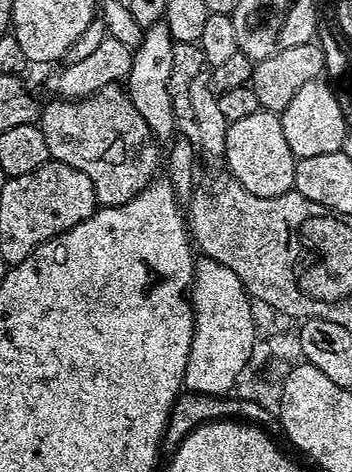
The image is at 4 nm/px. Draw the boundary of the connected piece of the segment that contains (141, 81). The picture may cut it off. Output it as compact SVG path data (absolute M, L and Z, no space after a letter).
M161 23L145 29L142 43L134 50L132 57L133 66L130 67L126 78L130 103L134 103L138 115L146 119L146 127L150 127L157 142L167 142L177 132L175 129L178 124L174 103L170 103L170 87L168 86L170 71L174 71L174 42L167 26Z

